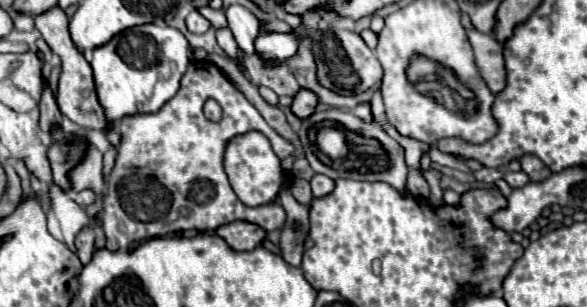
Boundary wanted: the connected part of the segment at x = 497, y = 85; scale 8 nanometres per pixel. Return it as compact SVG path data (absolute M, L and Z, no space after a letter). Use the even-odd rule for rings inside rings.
M475 28L467 30L467 38L471 42L475 64L479 68L481 78L487 82L493 94L501 92L505 86L505 66L503 66L503 46L497 46L497 40L489 34L481 34Z

